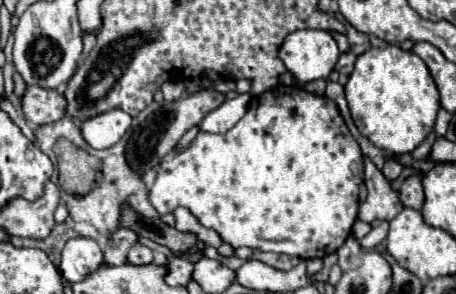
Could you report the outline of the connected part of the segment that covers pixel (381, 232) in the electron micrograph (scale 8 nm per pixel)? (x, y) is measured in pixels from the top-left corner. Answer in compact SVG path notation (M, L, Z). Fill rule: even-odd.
M387 221L379 223L377 227L373 227L371 233L359 241L361 247L363 247L363 249L373 249L373 247L377 247L377 245L387 237L387 229L389 229L389 223L387 223Z

